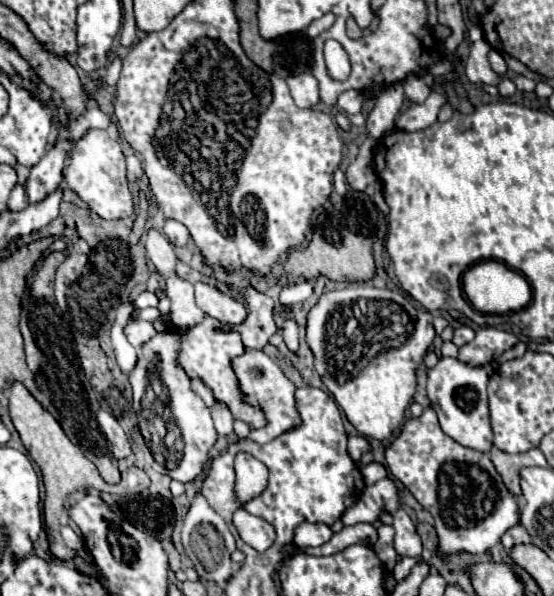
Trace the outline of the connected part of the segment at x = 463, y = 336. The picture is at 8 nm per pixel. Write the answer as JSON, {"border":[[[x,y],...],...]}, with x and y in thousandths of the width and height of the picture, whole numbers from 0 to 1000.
{"border":[[[829,549],[829,552],[821,552],[818,576],[821,576],[825,582],[836,582],[836,579],[847,576],[854,565],[857,565],[857,555],[854,555],[850,549]]]}

